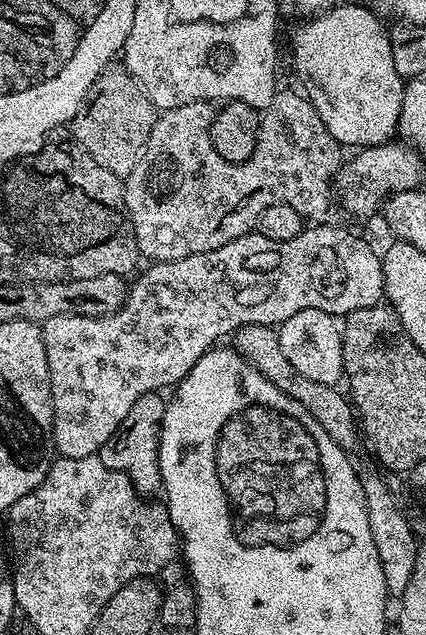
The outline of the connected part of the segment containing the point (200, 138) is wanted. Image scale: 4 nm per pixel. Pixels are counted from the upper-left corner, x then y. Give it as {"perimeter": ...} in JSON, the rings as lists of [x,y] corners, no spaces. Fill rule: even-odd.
{"perimeter":[[[275,93],[274,105],[261,115],[258,124],[256,148],[252,152],[250,159],[246,162],[226,162],[224,156],[220,156],[220,152],[216,152],[216,148],[210,139],[210,134],[202,134],[202,122],[190,122],[190,104],[184,104],[180,108],[161,111],[161,113],[155,117],[150,138],[146,142],[146,149],[143,150],[141,156],[138,157],[136,168],[132,168],[132,172],[125,175],[124,178],[126,211],[130,213],[130,223],[134,229],[134,235],[136,236],[138,253],[143,259],[150,258],[146,260],[149,260],[151,263],[171,262],[172,260],[184,260],[184,256],[192,256],[200,252],[212,252],[216,248],[220,248],[240,236],[251,233],[251,231],[257,227],[260,212],[264,212],[264,208],[268,208],[272,204],[280,204],[281,202],[284,204],[292,204],[292,208],[296,208],[296,212],[300,212],[303,219],[325,219],[322,217],[330,210],[332,183],[335,181],[336,175],[344,161],[344,155],[342,155],[344,154],[344,150],[343,147],[338,145],[338,141],[332,136],[332,132],[328,132],[328,128],[324,128],[324,120],[320,120],[316,108],[312,108],[312,104],[305,93],[297,93],[298,94]]]}

